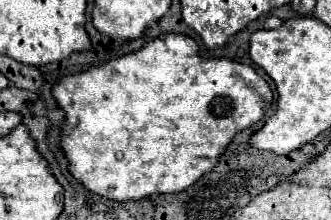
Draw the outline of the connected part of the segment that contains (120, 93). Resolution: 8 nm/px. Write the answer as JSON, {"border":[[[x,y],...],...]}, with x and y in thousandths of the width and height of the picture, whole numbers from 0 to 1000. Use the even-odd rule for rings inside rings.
{"border":[[[529,145],[486,155],[426,227],[335,264],[263,327],[190,345],[154,418],[196,509],[184,682],[208,727],[208,782],[263,864],[347,918],[559,864],[662,736],[716,591],[795,536],[825,445],[813,382],[758,300],[692,264],[607,264],[589,182]]]}

